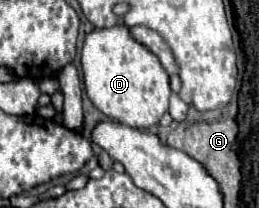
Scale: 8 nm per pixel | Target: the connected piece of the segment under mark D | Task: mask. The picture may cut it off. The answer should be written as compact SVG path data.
M124 23L94 29L86 35L82 49L82 73L90 101L104 115L120 121L122 125L140 129L152 127L168 111L168 97L172 93L168 73L160 65L160 59L154 53L148 53Z

